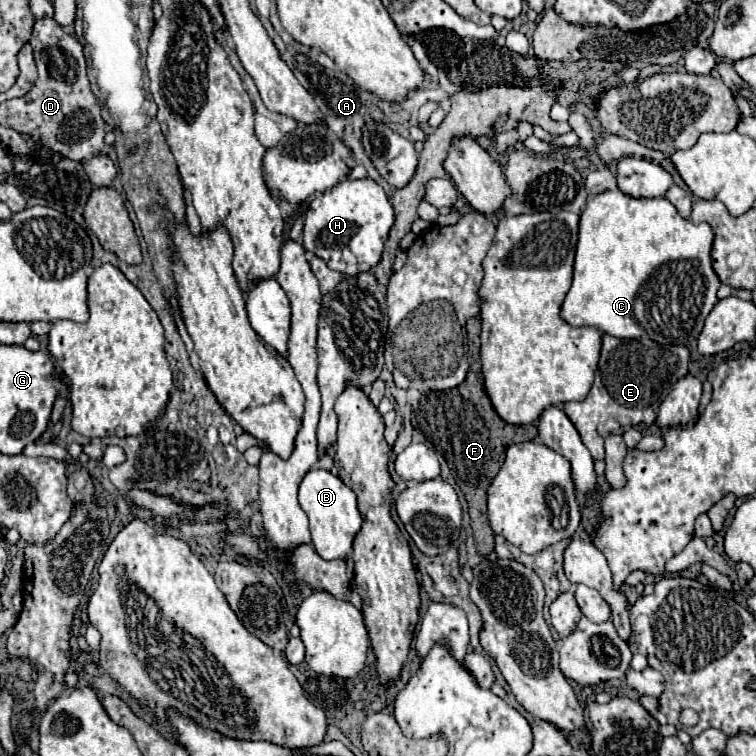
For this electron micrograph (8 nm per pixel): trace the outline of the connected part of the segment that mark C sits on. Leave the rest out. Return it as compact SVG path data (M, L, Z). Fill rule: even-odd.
M618 188L592 196L586 204L586 210L580 216L580 234L578 234L576 262L574 262L574 282L572 282L572 288L568 290L566 300L562 304L562 318L572 326L596 326L600 332L608 332L608 334L618 336L618 338L648 336L650 340L654 340L658 344L688 346L690 342L694 342L698 338L698 334L702 332L706 316L712 312L714 304L718 302L716 292L720 288L720 278L716 276L716 272L712 268L712 256L710 256L712 240L714 240L714 232L712 232L710 224L692 224L690 220L682 218L678 214L676 206L670 200L666 200L664 196L660 196L660 198L634 198L634 196L628 196L628 194L620 192Z

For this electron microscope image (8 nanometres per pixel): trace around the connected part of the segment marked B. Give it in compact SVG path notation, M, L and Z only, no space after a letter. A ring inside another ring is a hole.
M314 468L304 476L304 480L300 484L298 500L310 520L314 550L324 560L346 560L352 550L356 534L362 528L362 516L360 516L358 504L356 504L356 494L332 472Z

